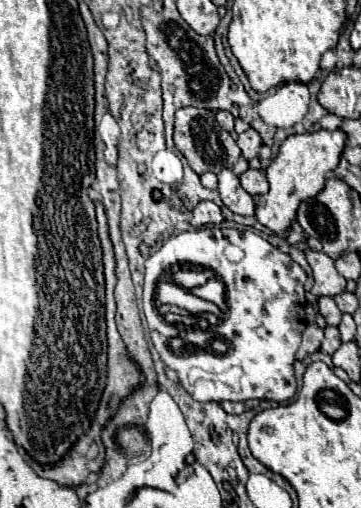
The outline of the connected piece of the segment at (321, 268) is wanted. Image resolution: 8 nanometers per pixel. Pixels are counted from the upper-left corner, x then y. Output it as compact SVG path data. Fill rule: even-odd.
M305 250L305 256L315 278L311 294L335 296L345 290L345 278L339 276L339 272L335 270L333 258L329 258L325 252L313 252L313 250Z

